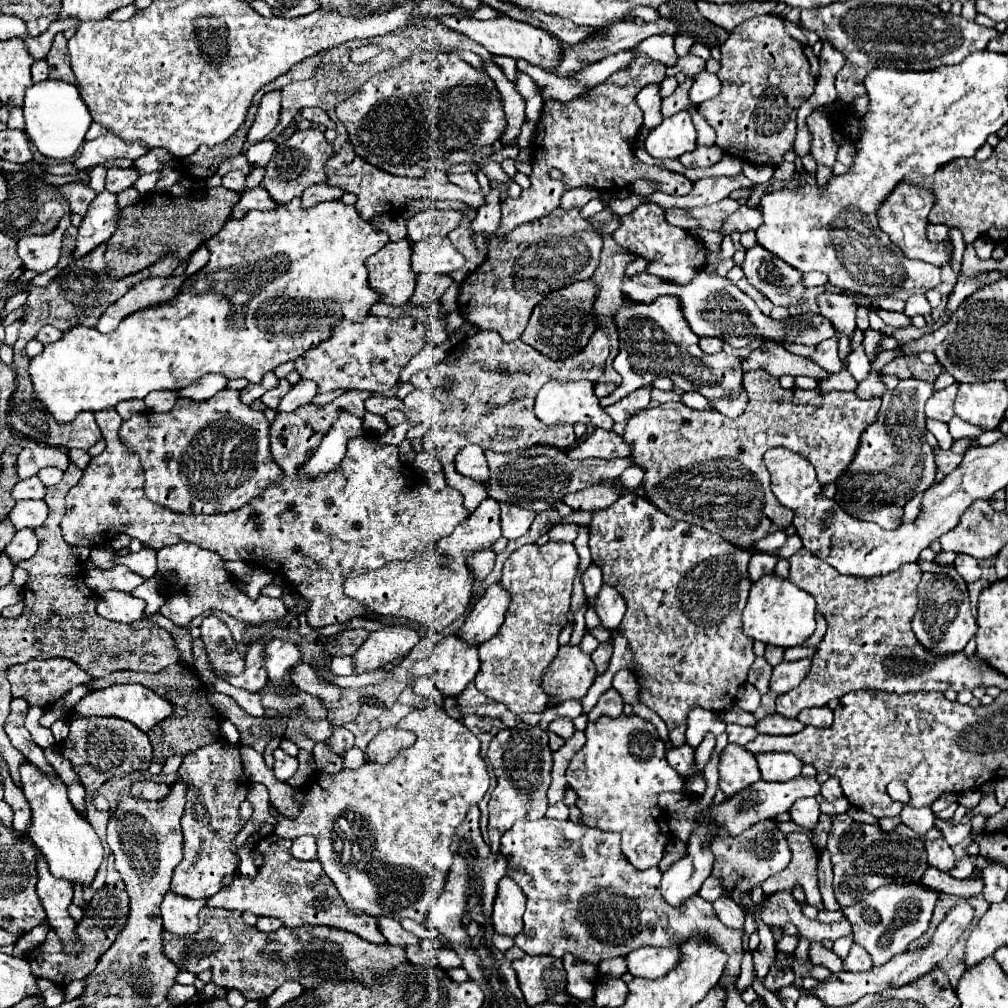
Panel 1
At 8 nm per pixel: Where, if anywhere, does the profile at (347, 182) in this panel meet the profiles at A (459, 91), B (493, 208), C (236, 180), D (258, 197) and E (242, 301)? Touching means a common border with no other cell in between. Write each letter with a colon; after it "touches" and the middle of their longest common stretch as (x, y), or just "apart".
A: touches (379, 168)
B: touches (483, 204)
C: apart
D: apart
E: touches (360, 215)

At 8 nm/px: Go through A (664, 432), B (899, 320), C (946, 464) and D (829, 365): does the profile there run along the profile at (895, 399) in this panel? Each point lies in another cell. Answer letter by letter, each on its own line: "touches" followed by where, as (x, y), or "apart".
A: touches (859, 441)
B: apart
C: touches (934, 460)
D: apart

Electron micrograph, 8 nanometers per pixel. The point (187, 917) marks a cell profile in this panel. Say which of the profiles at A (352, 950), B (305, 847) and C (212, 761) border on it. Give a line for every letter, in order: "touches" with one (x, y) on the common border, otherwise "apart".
A: touches (188, 935)
B: apart
C: touches (186, 897)

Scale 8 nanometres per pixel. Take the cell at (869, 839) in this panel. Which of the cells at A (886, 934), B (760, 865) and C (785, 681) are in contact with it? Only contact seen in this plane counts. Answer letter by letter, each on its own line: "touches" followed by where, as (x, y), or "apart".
A: touches (878, 888)
B: apart
C: apart

